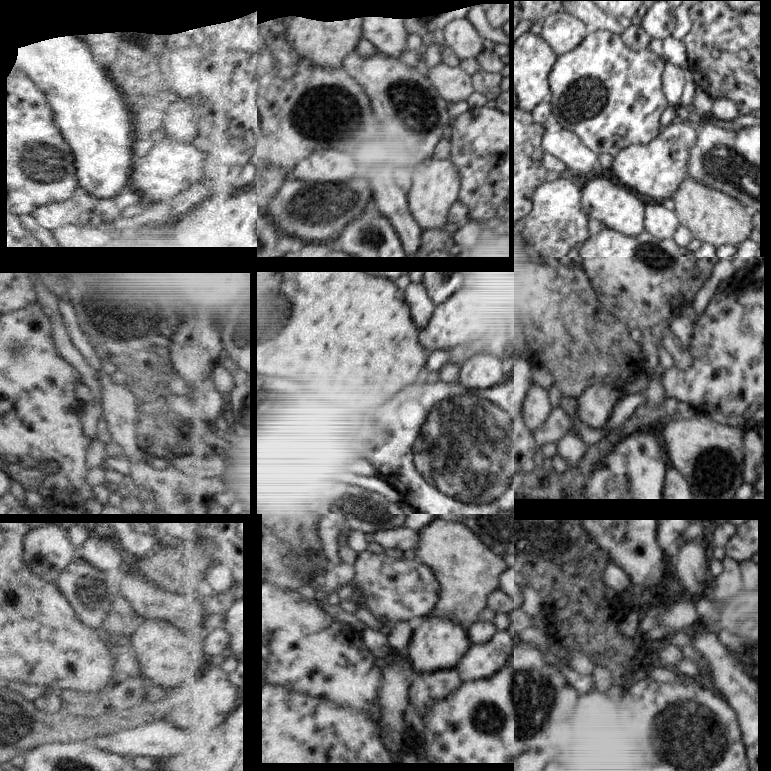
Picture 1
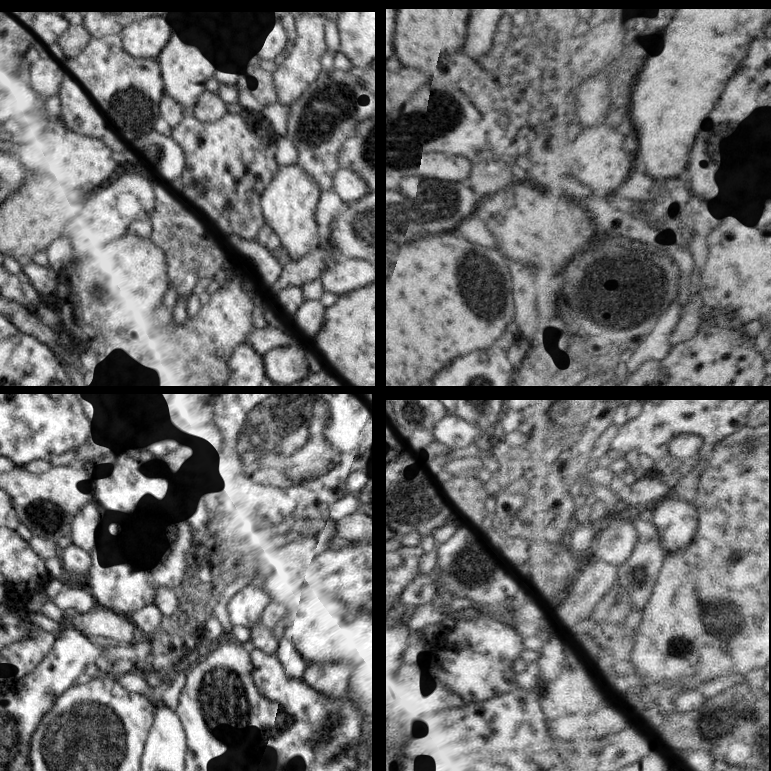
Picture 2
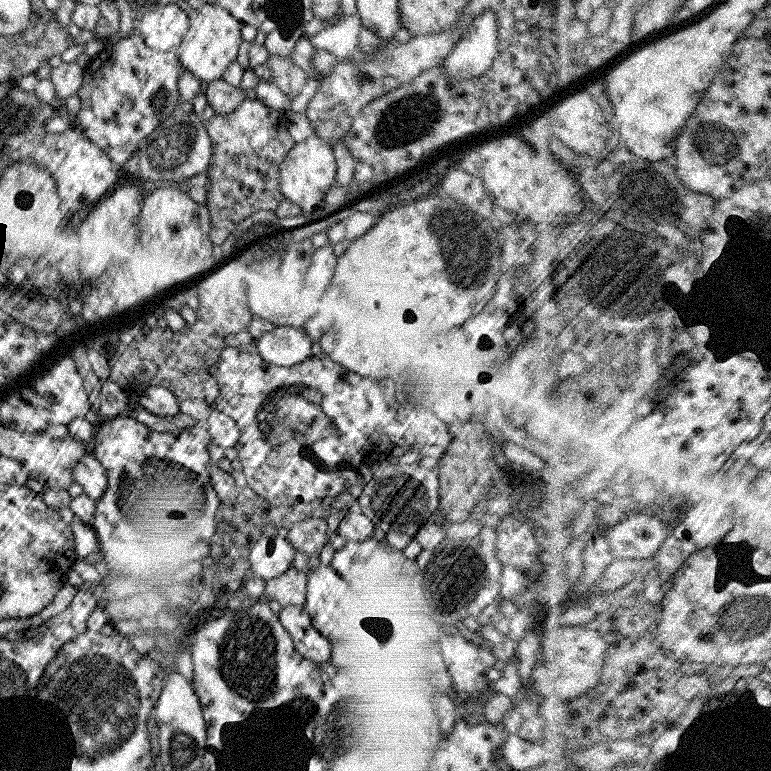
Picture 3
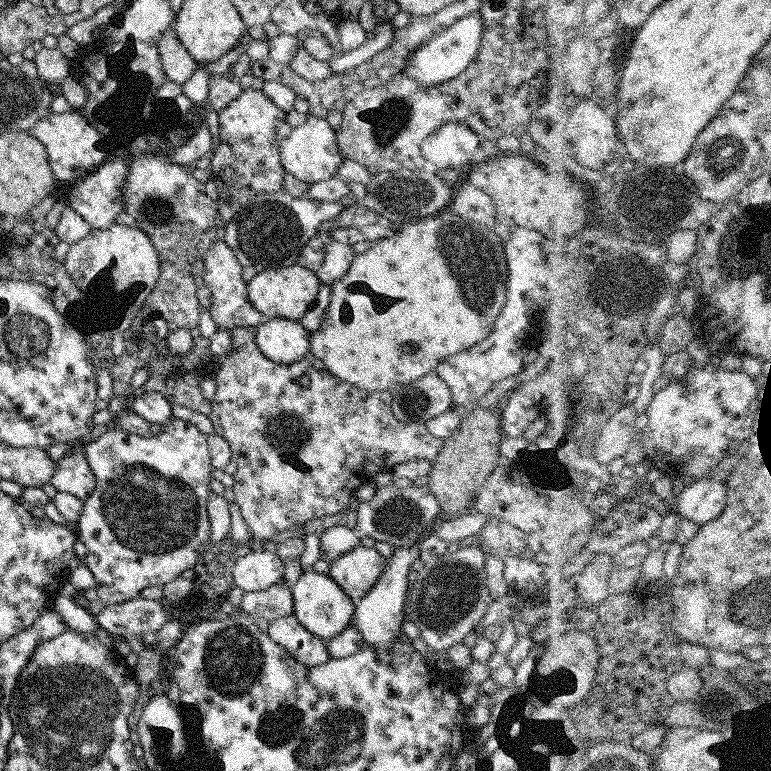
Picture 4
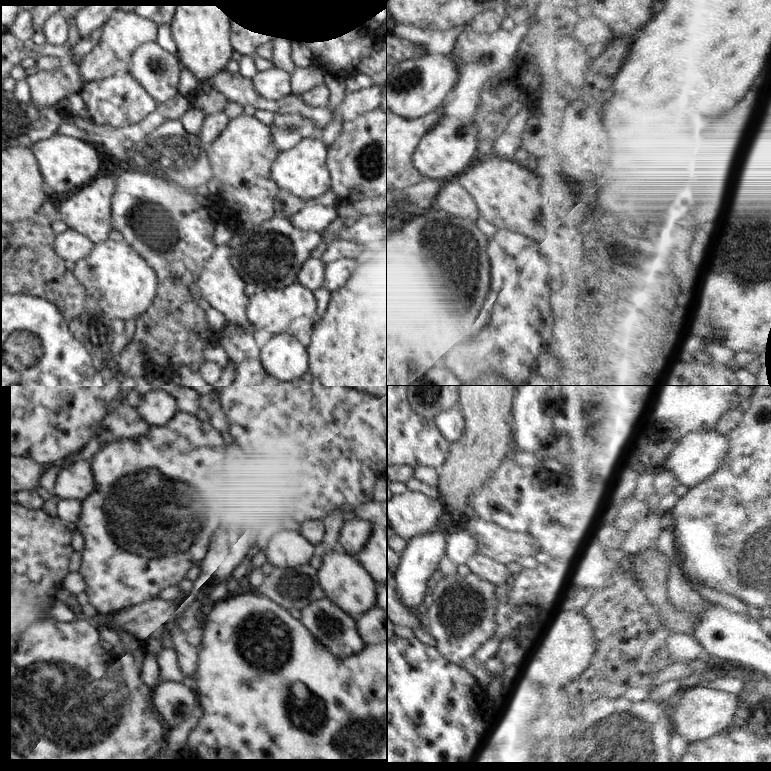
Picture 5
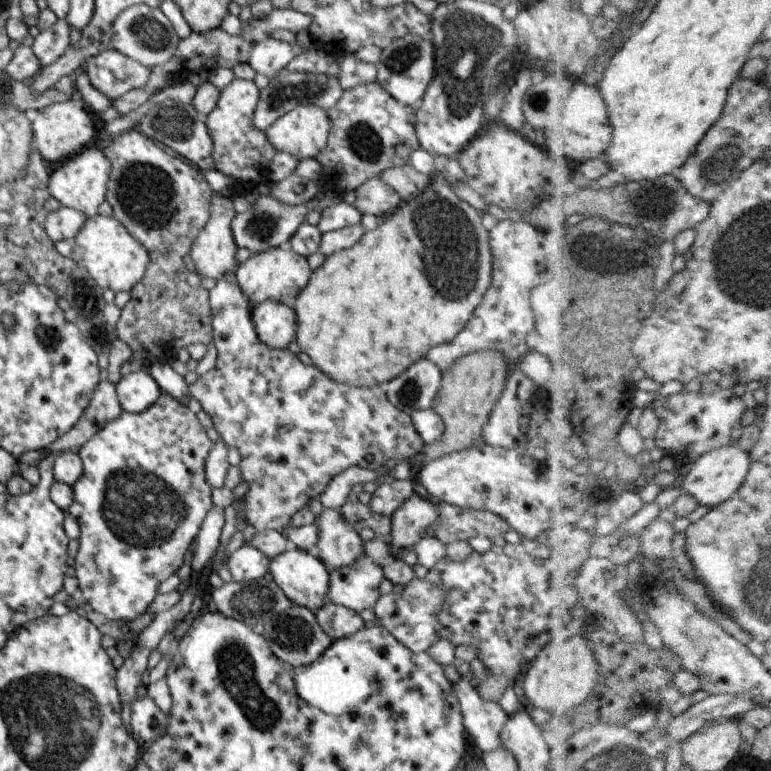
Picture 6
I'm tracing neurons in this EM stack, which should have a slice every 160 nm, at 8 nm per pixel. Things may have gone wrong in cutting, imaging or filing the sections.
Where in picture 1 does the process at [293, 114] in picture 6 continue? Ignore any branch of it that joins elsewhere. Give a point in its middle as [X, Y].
[434, 189]

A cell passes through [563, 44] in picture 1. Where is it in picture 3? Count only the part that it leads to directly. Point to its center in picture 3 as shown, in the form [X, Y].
[166, 27]

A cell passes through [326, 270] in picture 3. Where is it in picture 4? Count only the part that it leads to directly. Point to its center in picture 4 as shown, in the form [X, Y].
[338, 258]

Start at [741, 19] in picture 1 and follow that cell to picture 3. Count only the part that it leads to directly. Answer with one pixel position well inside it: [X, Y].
[2, 60]

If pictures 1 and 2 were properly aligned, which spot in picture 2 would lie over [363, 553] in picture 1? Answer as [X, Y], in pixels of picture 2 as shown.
[420, 552]

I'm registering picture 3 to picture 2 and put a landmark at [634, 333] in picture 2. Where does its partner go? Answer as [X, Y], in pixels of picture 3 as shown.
[643, 326]

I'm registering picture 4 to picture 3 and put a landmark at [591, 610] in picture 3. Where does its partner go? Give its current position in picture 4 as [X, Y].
[592, 609]

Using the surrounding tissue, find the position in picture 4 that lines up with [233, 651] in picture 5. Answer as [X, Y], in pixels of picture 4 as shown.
[205, 671]

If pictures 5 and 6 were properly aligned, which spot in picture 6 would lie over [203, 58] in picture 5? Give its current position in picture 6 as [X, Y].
[207, 27]

